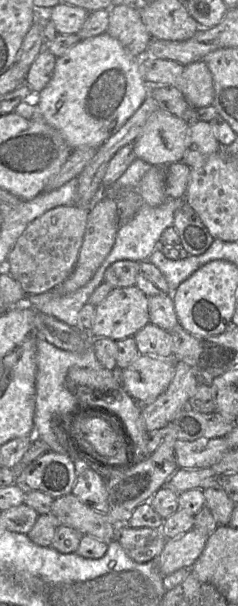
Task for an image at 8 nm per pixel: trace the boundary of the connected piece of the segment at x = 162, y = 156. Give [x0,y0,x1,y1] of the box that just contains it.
[133,108,188,166]

